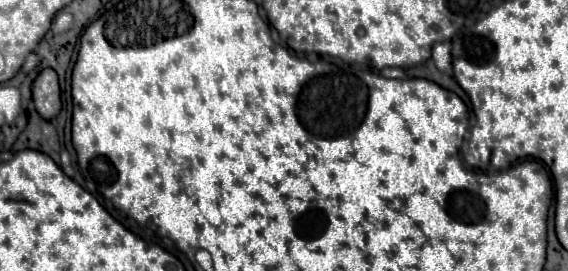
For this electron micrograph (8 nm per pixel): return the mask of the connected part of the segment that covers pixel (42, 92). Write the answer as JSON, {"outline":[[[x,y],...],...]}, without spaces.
{"outline":[[[44,69],[32,83],[32,101],[44,119],[52,119],[62,109],[60,85],[54,69]]]}

